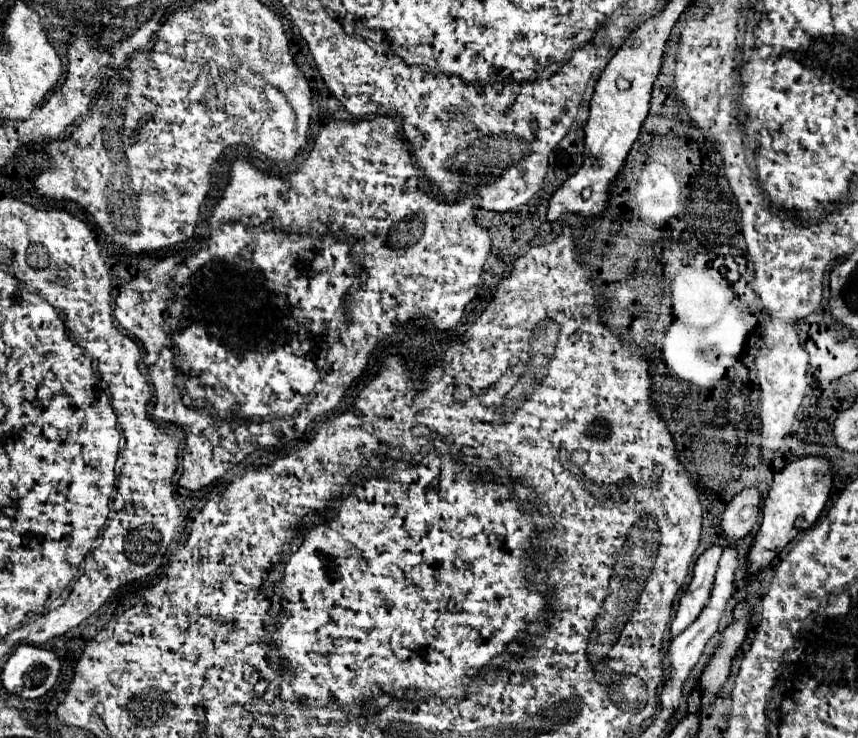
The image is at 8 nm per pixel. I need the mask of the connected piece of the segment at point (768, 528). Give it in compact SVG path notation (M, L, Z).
M804 455L792 463L788 463L784 469L780 469L774 475L772 487L768 491L768 497L764 501L764 521L754 537L750 555L748 555L748 567L752 573L766 567L778 551L782 551L800 531L812 527L812 523L822 513L828 497L832 491L832 461L822 455Z

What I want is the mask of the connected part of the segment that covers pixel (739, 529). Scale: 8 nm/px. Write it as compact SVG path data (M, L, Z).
M748 487L748 489L740 491L728 503L728 507L722 515L720 525L724 529L724 537L728 537L728 539L746 537L758 521L760 501L762 501L762 493L758 487Z

